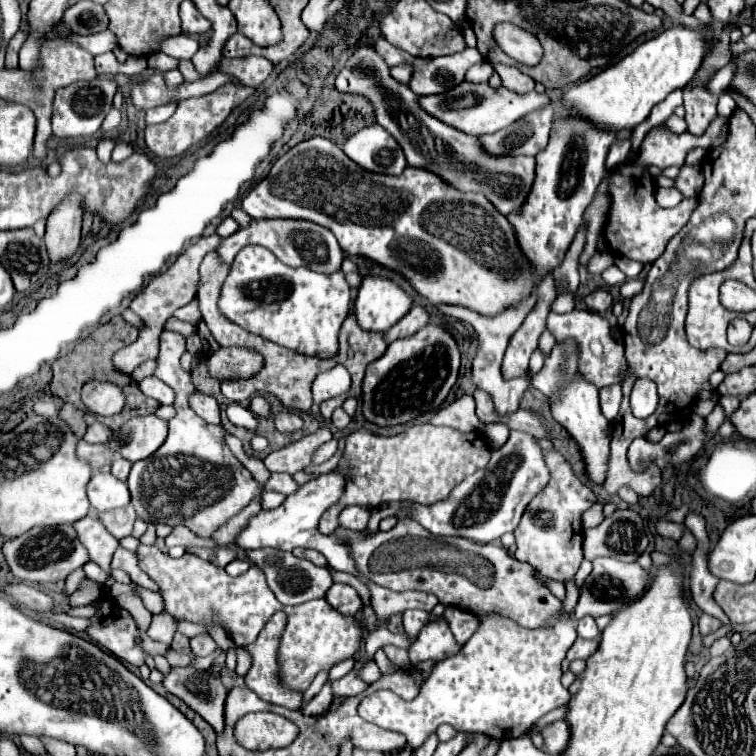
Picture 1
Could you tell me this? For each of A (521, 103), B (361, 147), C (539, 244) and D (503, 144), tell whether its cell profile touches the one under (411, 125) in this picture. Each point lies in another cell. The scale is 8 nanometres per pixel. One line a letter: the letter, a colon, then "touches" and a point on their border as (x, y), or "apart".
A: touches (444, 122)
B: touches (395, 139)
C: touches (528, 191)
D: touches (502, 155)

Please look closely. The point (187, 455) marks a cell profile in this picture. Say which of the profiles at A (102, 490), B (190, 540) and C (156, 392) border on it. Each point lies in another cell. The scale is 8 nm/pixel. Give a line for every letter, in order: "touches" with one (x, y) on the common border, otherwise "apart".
A: touches (128, 492)
B: touches (191, 530)
C: touches (167, 385)

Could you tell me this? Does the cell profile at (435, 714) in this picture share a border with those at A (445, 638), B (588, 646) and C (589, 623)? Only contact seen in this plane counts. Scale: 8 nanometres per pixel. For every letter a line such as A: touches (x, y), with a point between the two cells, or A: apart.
A: touches (450, 656)
B: touches (570, 647)
C: touches (576, 628)

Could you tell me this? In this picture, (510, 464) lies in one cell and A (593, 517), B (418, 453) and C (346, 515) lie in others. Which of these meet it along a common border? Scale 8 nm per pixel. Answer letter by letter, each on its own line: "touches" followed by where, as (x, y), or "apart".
A: apart
B: touches (439, 500)
C: touches (368, 521)

